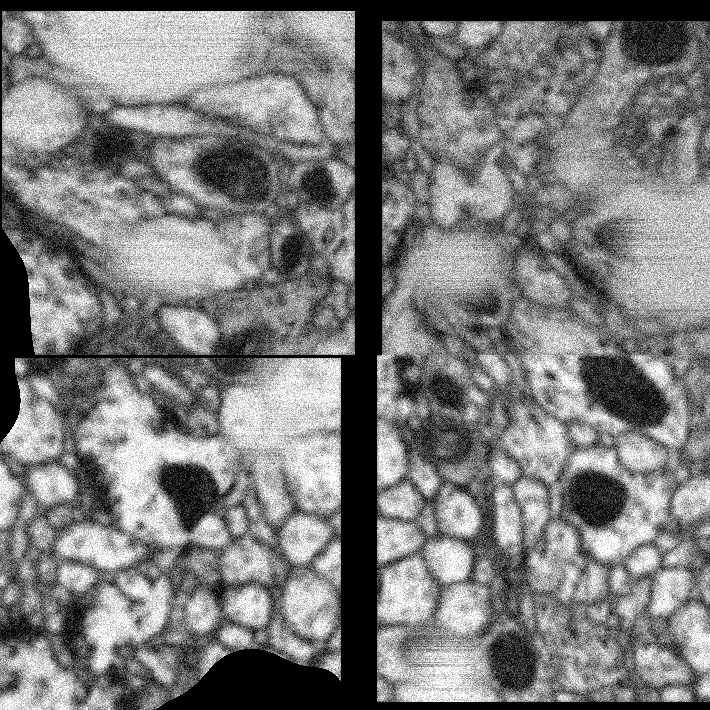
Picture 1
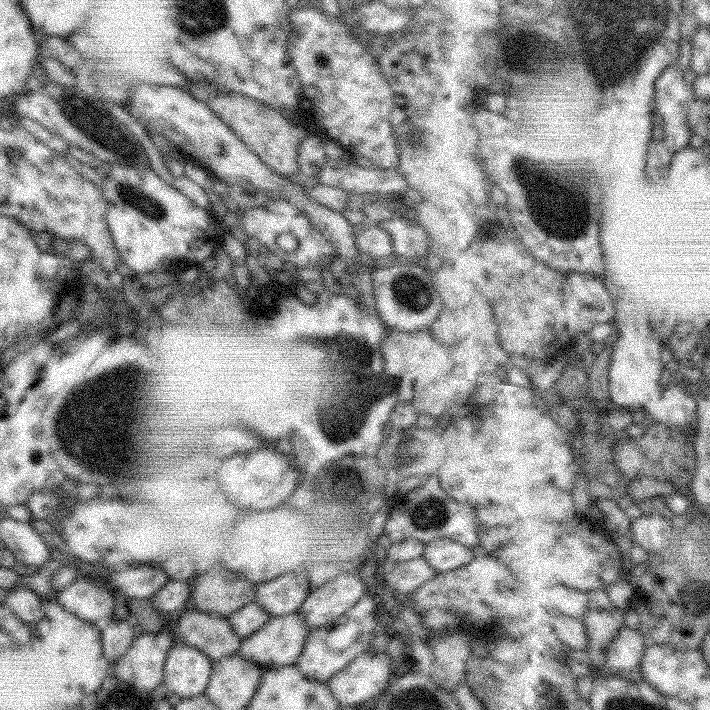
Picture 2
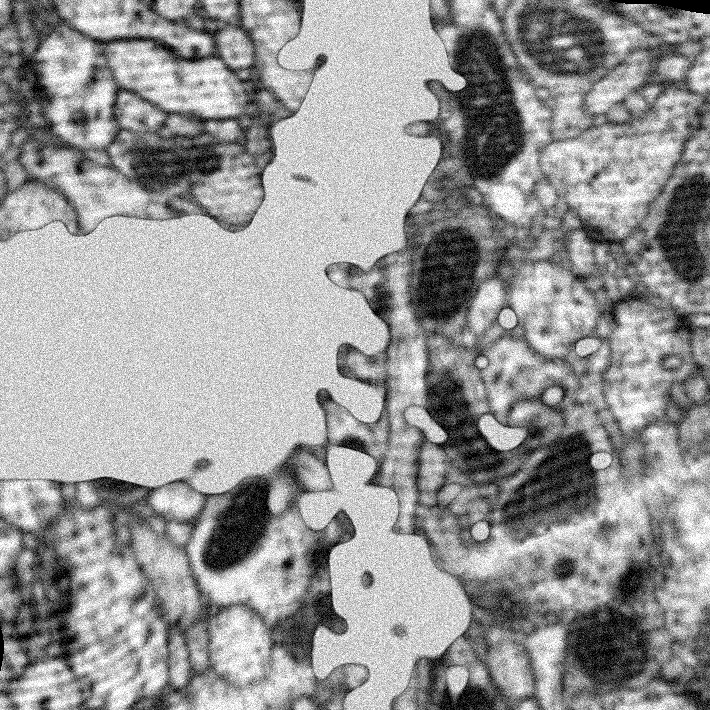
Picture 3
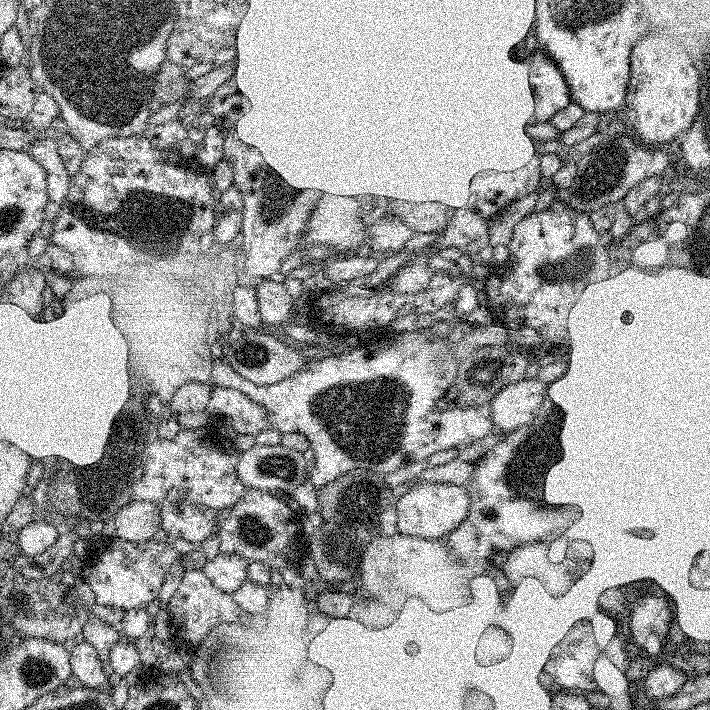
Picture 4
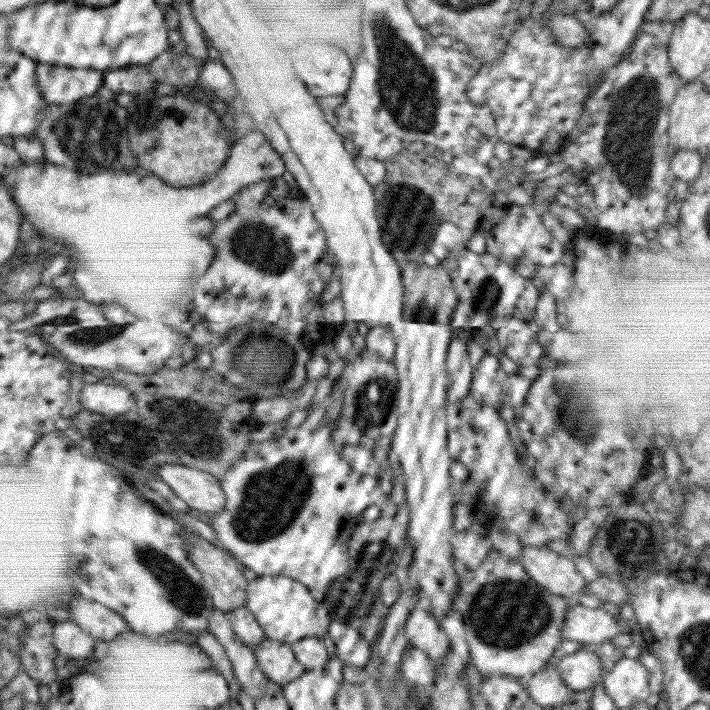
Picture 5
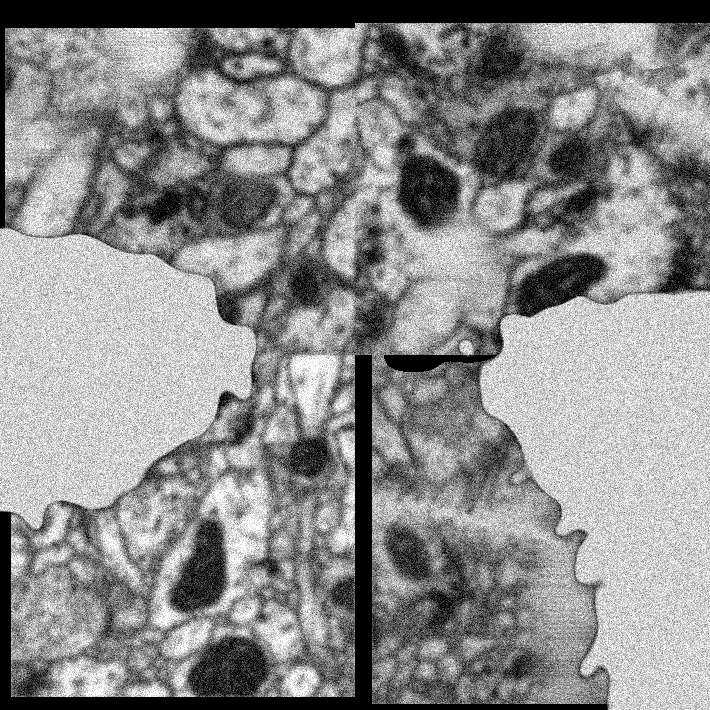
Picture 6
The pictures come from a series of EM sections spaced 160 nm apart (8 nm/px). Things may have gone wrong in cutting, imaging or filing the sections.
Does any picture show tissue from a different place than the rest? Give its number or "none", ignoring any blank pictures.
none

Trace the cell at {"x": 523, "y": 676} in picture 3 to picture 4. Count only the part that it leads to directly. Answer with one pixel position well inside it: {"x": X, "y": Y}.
{"x": 138, "y": 521}

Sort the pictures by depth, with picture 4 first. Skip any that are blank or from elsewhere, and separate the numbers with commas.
4, 2, 1, 6, 5, 3

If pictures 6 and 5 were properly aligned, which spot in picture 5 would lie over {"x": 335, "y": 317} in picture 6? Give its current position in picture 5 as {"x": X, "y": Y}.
{"x": 7, "y": 289}

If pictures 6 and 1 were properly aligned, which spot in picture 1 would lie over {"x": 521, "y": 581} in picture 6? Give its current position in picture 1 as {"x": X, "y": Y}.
{"x": 668, "y": 77}

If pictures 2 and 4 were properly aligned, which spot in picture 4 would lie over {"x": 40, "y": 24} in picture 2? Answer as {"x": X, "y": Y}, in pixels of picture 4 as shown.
{"x": 628, "y": 85}

